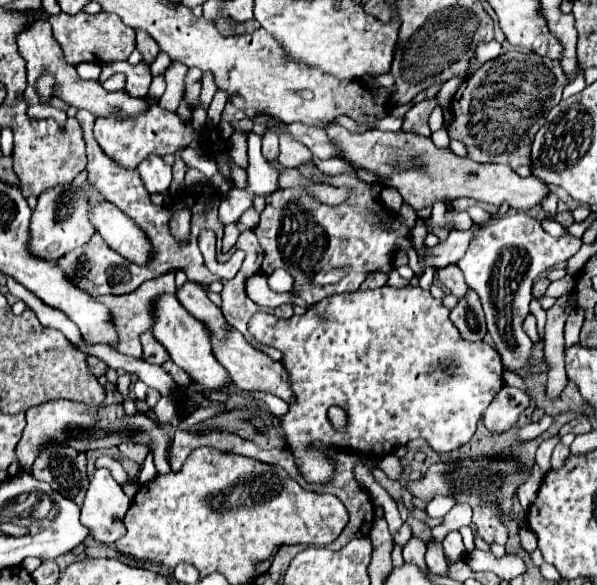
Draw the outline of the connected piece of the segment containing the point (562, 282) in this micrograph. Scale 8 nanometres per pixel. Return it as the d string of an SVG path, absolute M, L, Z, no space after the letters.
M567 274L562 279L552 282L544 296L559 298L564 294L571 293L575 287L575 277Z

